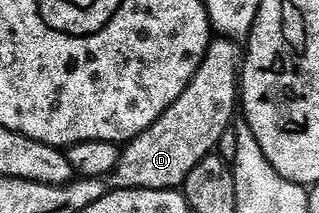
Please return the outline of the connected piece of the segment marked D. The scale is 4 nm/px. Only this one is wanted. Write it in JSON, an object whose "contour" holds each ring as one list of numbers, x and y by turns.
{"contour":[[226,38,212,39,207,48,207,57,196,72,191,85,163,111,154,128,147,128,130,146,122,149,122,157,110,177,109,184,116,188,148,188,170,192,184,187,190,172,206,156,212,155,219,147,219,140,232,127,231,119,237,116,237,101,241,96,241,48,236,41]]}

